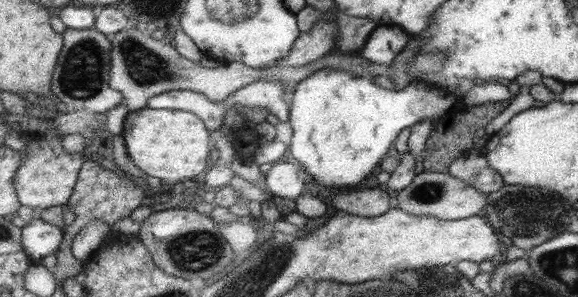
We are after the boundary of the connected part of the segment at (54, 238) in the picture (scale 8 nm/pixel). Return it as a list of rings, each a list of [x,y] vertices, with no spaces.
[[[32,218],[23,227],[23,250],[31,260],[40,261],[47,255],[56,255],[63,241],[61,228],[43,219]]]

